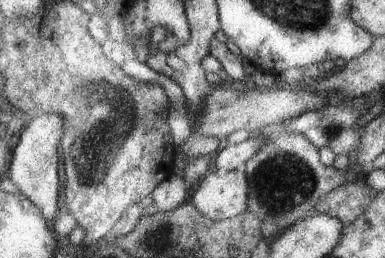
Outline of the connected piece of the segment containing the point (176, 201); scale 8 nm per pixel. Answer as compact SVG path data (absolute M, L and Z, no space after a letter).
M172 175L166 183L153 192L152 209L166 212L180 208L192 196L190 186L191 184L183 176Z

